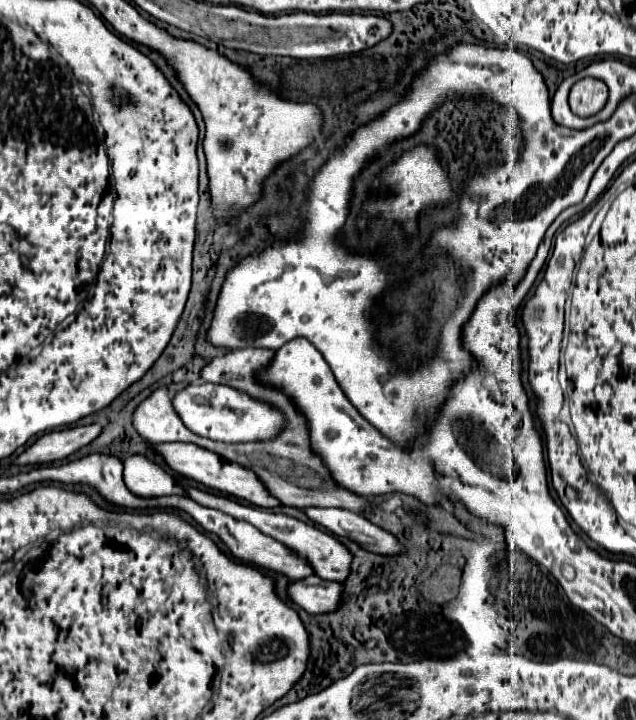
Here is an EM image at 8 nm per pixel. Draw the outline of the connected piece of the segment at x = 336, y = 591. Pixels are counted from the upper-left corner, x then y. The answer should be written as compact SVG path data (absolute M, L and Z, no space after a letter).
M309 576L295 580L289 586L289 596L309 614L335 612L335 608L339 608L343 602L343 584L321 580L319 576Z

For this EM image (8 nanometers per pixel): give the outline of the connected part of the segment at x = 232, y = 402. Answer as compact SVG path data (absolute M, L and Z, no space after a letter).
M195 384L173 396L173 406L185 426L209 440L219 442L265 442L275 440L285 428L285 416L271 404L255 400L237 388L223 384Z

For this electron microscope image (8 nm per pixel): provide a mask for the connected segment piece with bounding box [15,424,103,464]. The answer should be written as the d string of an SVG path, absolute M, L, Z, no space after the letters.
M89 424L89 426L75 426L65 430L53 430L33 442L15 462L17 464L45 464L57 462L67 458L69 454L77 452L79 448L91 444L95 436L103 430L103 424Z

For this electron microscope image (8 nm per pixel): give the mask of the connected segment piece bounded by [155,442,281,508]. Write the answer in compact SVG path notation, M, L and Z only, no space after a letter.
M155 444L155 452L159 452L163 456L163 460L179 474L191 478L191 480L197 480L213 490L219 490L219 492L225 492L229 496L235 496L235 498L241 498L241 500L247 500L255 506L261 506L261 508L277 508L281 506L281 502L271 496L271 492L267 492L265 484L259 480L259 476L255 476L255 472L251 472L251 468L243 468L241 464L231 464L219 456L215 456L213 452L205 450L205 448L199 448L195 444Z

